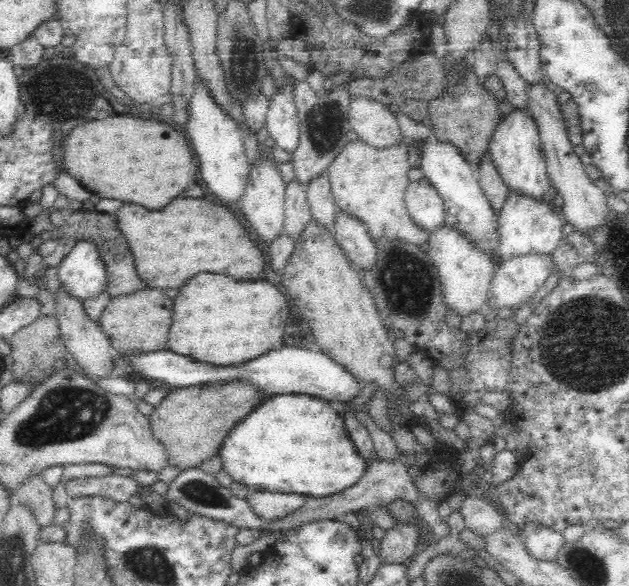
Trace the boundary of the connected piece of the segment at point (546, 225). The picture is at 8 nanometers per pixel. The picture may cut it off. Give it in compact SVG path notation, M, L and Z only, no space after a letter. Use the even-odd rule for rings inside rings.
M515 189L508 191L497 216L497 223L500 234L497 248L498 261L511 260L515 256L525 256L525 254L552 254L568 229L559 212L547 203Z

